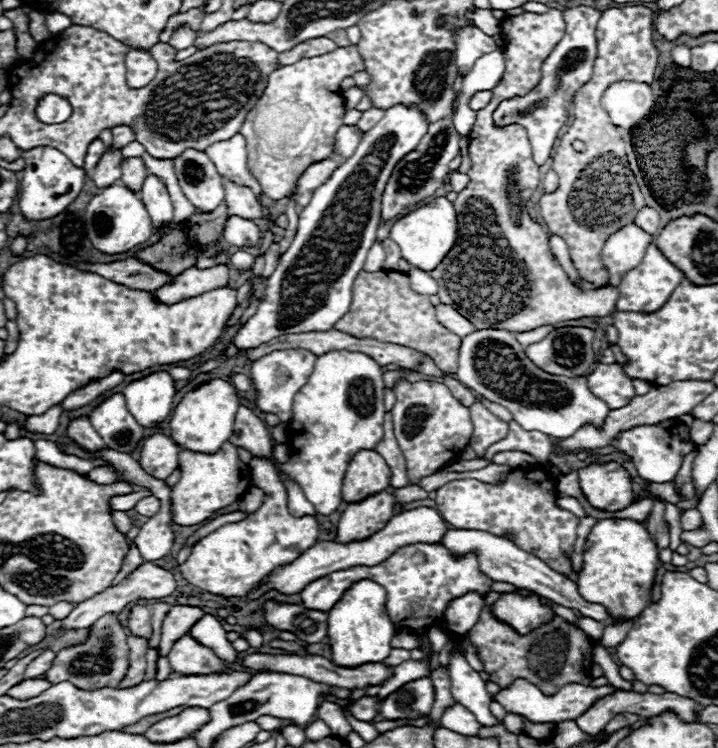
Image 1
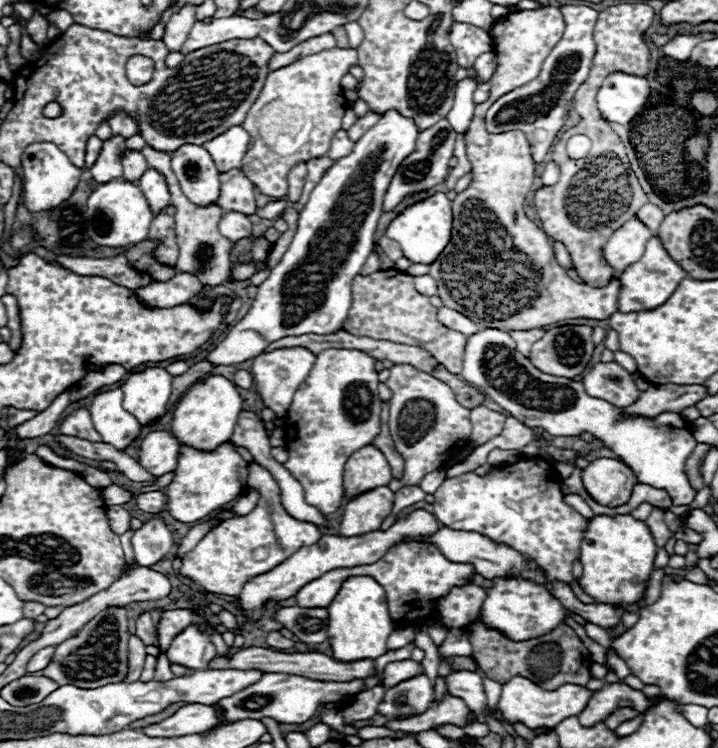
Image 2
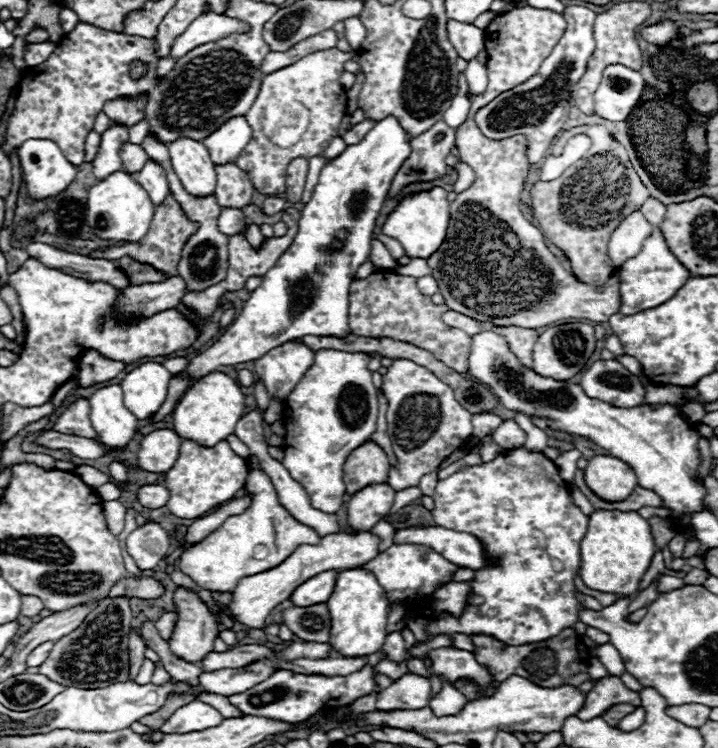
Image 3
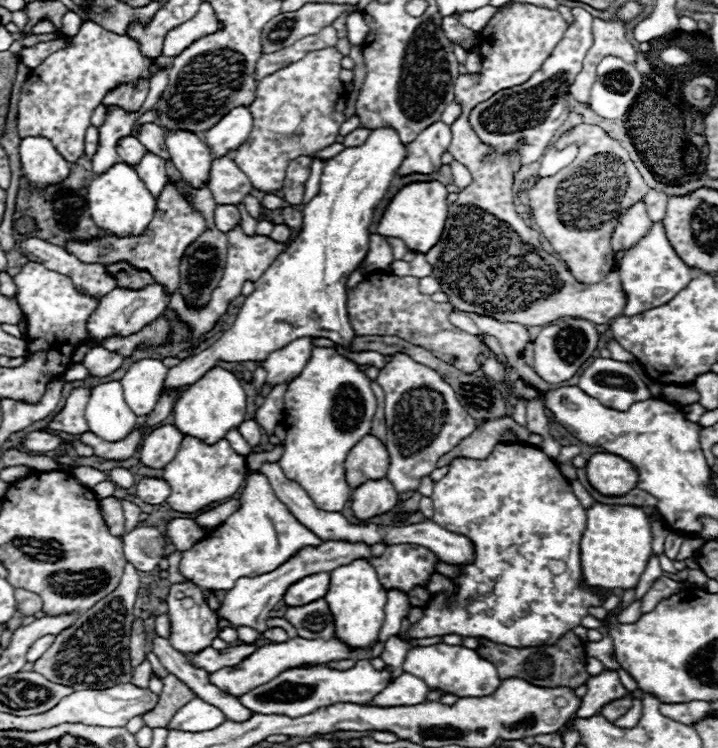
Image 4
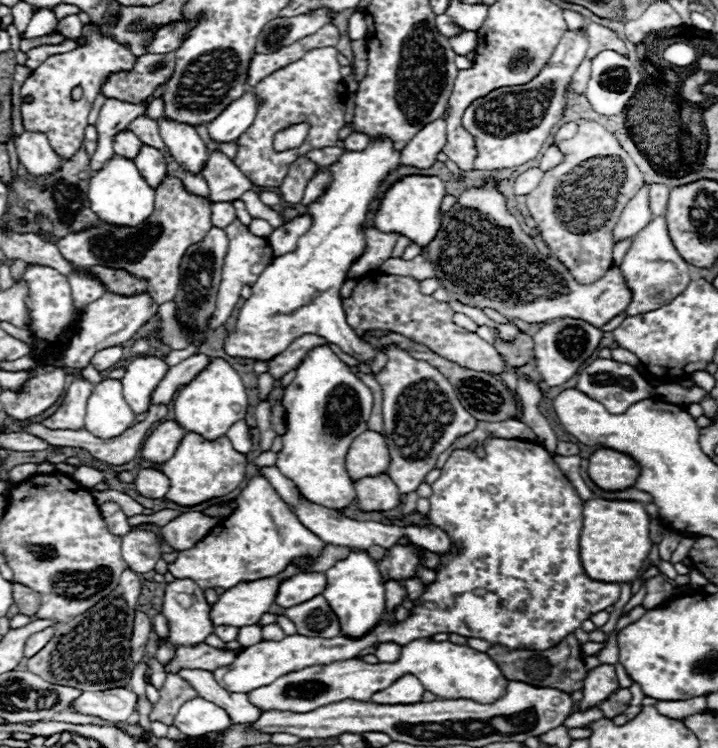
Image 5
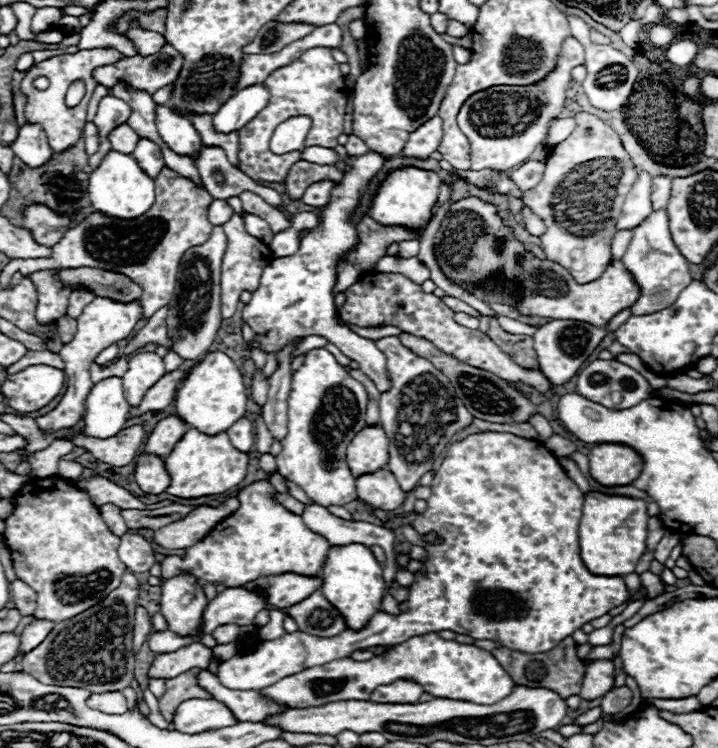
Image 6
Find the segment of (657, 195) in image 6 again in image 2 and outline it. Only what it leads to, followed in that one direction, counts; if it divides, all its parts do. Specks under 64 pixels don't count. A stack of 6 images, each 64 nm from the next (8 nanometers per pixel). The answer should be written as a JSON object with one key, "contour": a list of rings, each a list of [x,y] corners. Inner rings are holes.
{"contour":[[[644,204],[644,208],[640,208],[640,212],[636,214],[638,216],[638,220],[640,222],[644,222],[644,226],[648,226],[654,234],[658,232],[658,226],[662,224],[662,220],[664,220],[664,214],[662,214],[662,210],[658,208],[658,206],[654,206],[654,204]]]}

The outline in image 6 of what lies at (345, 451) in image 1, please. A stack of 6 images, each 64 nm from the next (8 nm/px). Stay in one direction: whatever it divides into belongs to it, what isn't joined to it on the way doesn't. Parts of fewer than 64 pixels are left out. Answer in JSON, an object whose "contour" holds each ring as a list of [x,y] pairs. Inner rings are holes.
{"contour":[[[316,348],[306,354],[304,364],[292,376],[292,388],[288,394],[288,434],[282,440],[282,452],[276,456],[276,468],[284,478],[300,486],[314,504],[344,506],[358,498],[356,478],[346,464],[346,448],[352,442],[352,436],[366,428],[366,408],[366,388],[358,380],[354,380],[326,348]]]}

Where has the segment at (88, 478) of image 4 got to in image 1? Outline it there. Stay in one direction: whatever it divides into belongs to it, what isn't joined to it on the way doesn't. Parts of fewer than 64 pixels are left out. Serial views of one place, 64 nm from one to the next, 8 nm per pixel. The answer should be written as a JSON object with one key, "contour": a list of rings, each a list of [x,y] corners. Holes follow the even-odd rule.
{"contour":[[[102,464],[102,466],[96,466],[94,470],[90,470],[86,474],[90,480],[94,480],[96,484],[112,484],[118,480],[118,474],[116,474],[116,468],[112,464]]]}

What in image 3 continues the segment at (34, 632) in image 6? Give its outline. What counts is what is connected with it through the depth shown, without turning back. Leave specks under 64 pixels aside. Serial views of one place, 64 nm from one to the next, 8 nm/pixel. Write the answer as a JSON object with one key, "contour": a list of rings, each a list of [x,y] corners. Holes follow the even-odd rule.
{"contour":[[[48,642],[48,644],[40,644],[40,648],[36,648],[36,650],[28,656],[28,660],[26,660],[26,662],[28,662],[28,666],[34,666],[34,668],[36,668],[36,666],[40,666],[40,664],[48,658],[48,654],[50,654],[52,646],[54,646],[52,642]]]}

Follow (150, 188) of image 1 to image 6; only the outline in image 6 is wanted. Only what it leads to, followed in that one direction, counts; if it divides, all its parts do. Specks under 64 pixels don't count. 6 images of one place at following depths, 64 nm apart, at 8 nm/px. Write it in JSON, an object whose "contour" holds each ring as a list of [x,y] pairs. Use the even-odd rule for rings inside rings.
{"contour":[[[140,138],[138,146],[134,150],[134,156],[136,156],[136,162],[140,164],[140,168],[144,168],[144,172],[152,180],[156,180],[158,174],[162,172],[162,168],[164,168],[164,160],[162,160],[162,154],[160,154],[160,148],[156,144],[152,144],[150,140]]]}

